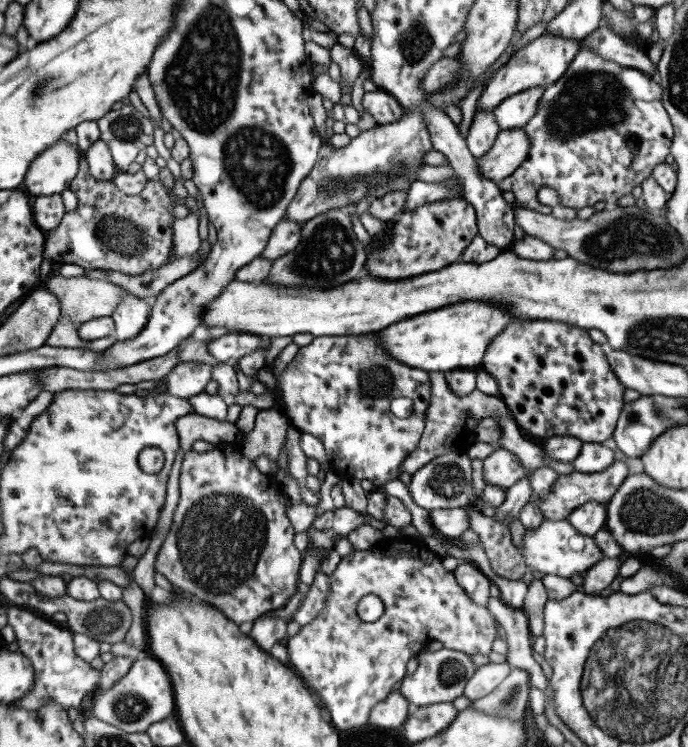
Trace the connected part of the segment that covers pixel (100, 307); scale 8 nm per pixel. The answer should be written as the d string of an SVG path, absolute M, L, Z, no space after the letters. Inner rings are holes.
M59 275L53 276L52 278L46 279L45 282L42 284L42 287L49 290L51 294L55 294L55 298L57 299L57 302L59 302L59 314L61 316L67 316L67 318L69 318L69 320L71 320L71 322L74 323L74 325L97 318L97 317L101 317L101 316L111 316L111 313L113 313L113 309L117 308L117 303L119 303L119 297L121 297L123 293L129 293L129 292L125 292L125 290L121 288L118 288L117 286L114 286L113 284L110 284L108 281L91 280L89 278L86 278L84 275L73 277L73 278L64 278L63 276L59 276Z

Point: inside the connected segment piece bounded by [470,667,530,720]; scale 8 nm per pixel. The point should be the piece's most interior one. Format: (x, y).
(508, 699)

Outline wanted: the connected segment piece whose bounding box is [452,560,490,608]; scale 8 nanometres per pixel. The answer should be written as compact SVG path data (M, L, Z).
M459 560L459 565L452 572L457 584L469 595L473 603L490 608L490 580L475 565Z

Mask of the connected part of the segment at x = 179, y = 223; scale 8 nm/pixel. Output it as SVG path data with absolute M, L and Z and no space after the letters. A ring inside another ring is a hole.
M189 210L183 218L173 220L173 256L171 261L179 257L187 256L196 252L199 248L200 239L197 234L197 216Z

